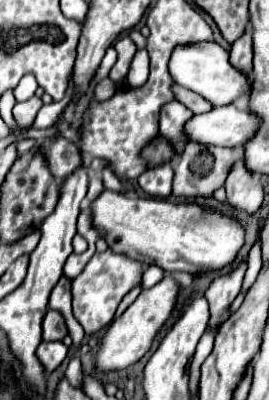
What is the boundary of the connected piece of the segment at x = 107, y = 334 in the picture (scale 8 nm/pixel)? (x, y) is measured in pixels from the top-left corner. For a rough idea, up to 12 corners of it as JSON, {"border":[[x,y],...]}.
{"border":[[162,278],[114,318],[96,372],[138,362],[172,318],[178,282]]}

